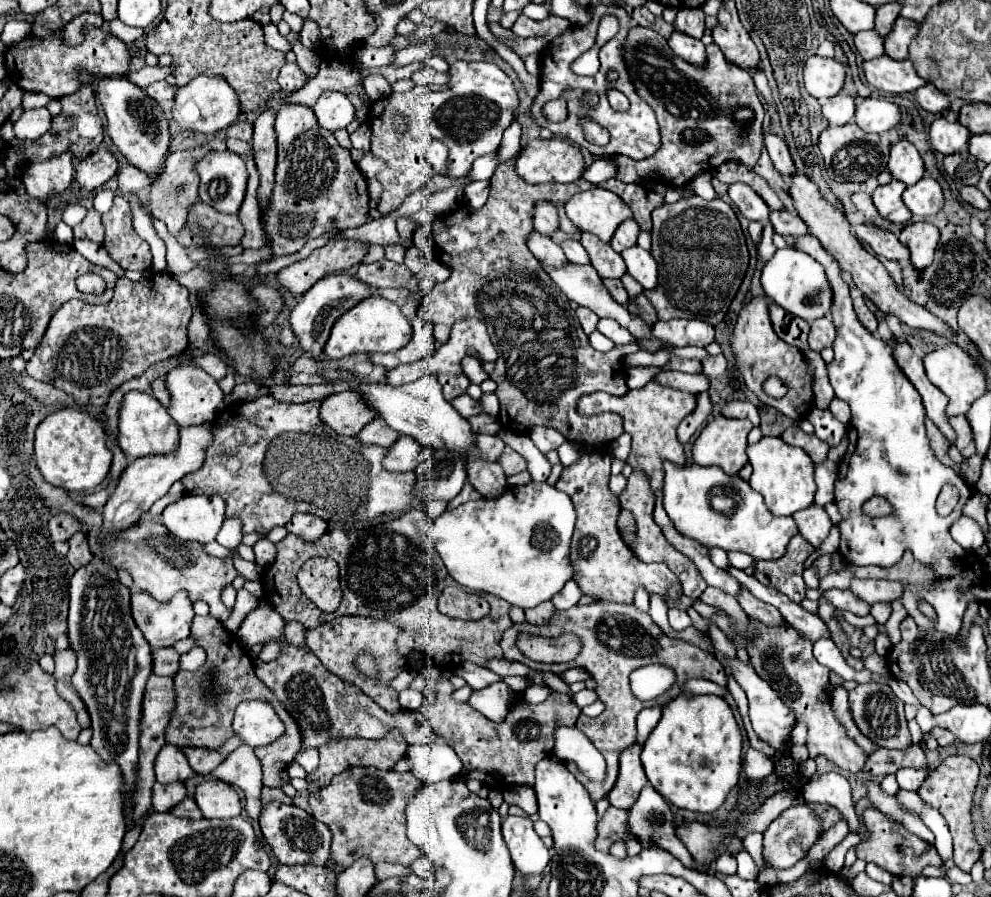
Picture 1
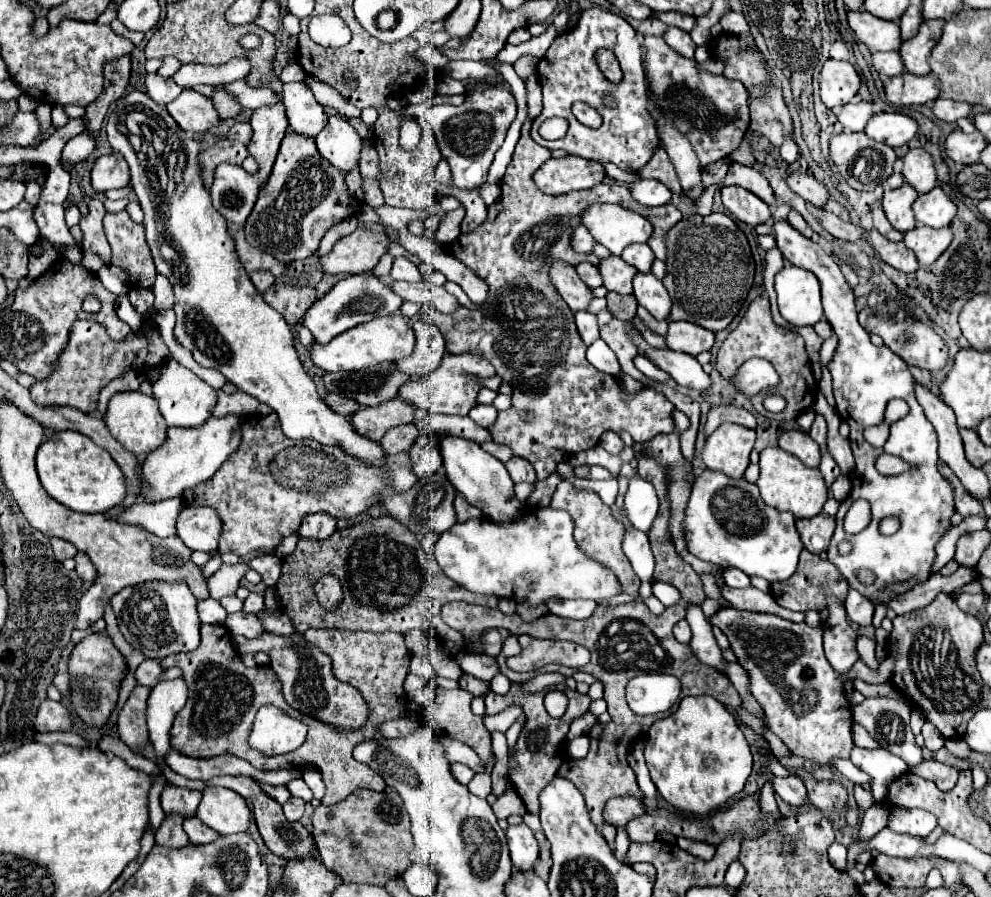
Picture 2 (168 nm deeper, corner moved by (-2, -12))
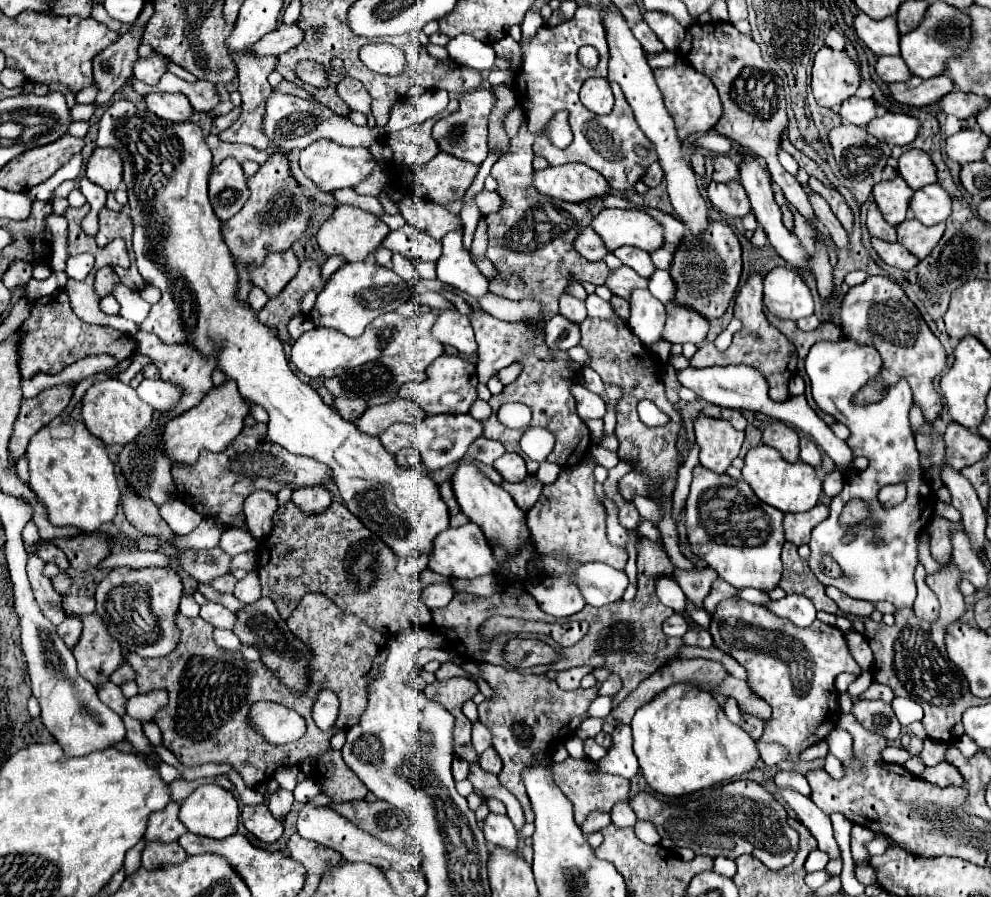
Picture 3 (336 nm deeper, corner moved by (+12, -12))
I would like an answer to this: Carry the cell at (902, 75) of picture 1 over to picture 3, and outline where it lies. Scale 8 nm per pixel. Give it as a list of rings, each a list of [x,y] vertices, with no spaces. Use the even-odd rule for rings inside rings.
[[[945,74],[927,78],[927,80],[911,76],[905,82],[889,84],[889,92],[891,92],[893,100],[907,104],[907,106],[917,106],[917,108],[937,102],[951,90],[953,90],[953,84],[949,82],[949,78]]]

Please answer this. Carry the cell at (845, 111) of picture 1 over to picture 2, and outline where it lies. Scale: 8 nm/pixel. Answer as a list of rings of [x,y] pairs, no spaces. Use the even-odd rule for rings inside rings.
[[[857,100],[857,102],[849,102],[841,108],[841,112],[837,114],[839,122],[843,124],[845,132],[861,132],[869,118],[875,114],[873,110],[873,102],[865,102],[865,100]]]

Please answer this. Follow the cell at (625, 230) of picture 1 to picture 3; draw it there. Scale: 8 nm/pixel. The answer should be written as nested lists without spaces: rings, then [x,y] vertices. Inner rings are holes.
[[[623,246],[623,248],[617,248],[613,252],[625,266],[633,268],[639,276],[643,278],[649,278],[653,272],[655,272],[655,266],[649,258],[649,252],[645,250],[639,250],[639,248],[631,248],[631,246]]]

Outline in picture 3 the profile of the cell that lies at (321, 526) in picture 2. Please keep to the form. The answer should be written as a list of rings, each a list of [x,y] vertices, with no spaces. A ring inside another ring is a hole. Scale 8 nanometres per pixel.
[[[323,486],[301,488],[291,494],[291,502],[305,514],[321,514],[331,504],[331,494]]]

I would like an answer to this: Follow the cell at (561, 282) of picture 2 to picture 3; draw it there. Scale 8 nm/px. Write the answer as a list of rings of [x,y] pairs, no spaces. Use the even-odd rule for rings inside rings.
[[[563,292],[559,296],[559,314],[563,314],[565,318],[569,318],[571,322],[577,322],[581,324],[587,316],[587,310],[585,310],[585,302],[575,298],[575,296],[569,296],[567,292]]]

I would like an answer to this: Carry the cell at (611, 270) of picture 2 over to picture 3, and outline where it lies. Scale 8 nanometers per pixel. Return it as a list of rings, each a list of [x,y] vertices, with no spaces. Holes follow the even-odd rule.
[[[621,266],[621,268],[615,268],[609,272],[607,280],[605,280],[605,286],[615,294],[615,296],[621,296],[621,298],[629,298],[629,290],[633,288],[645,288],[647,286],[647,280],[637,276],[633,268],[629,266]]]

